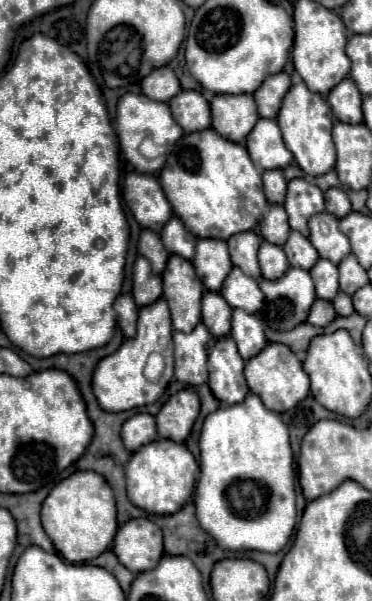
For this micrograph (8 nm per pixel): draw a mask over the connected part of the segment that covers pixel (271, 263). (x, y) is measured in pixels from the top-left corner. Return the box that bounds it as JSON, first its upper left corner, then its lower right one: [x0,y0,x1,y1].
[258,241,288,279]

